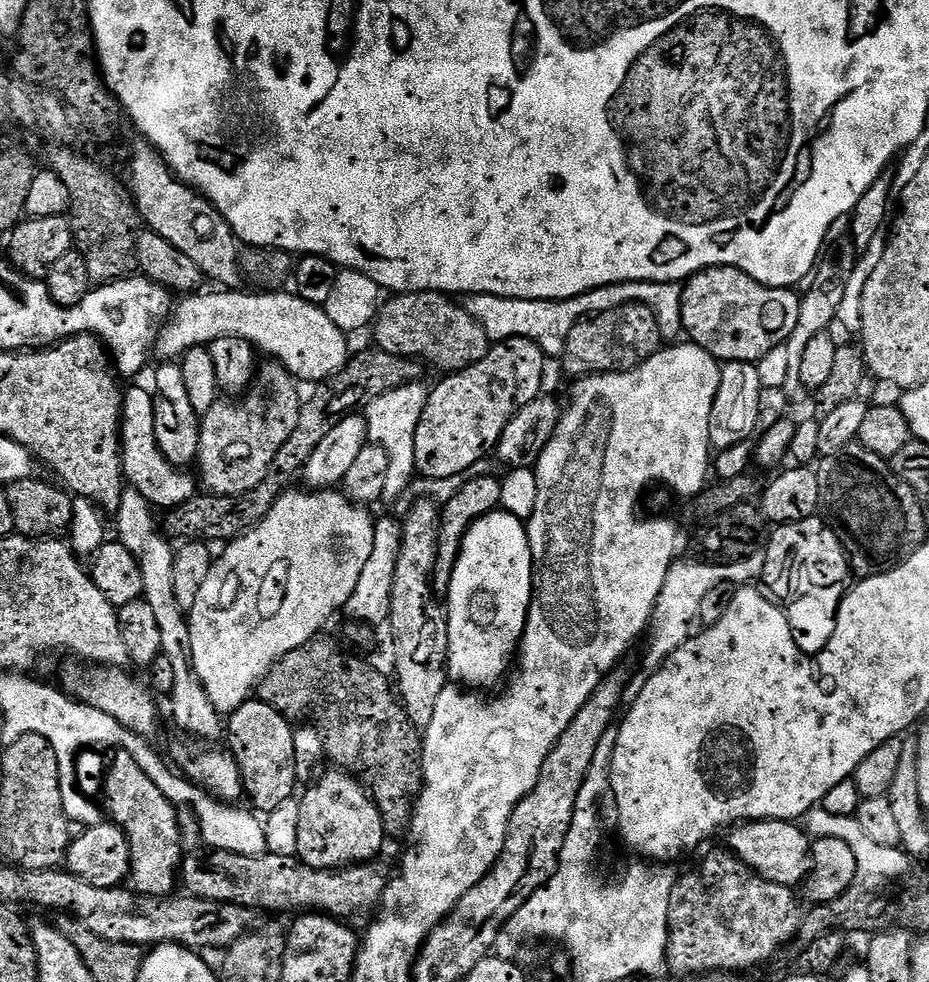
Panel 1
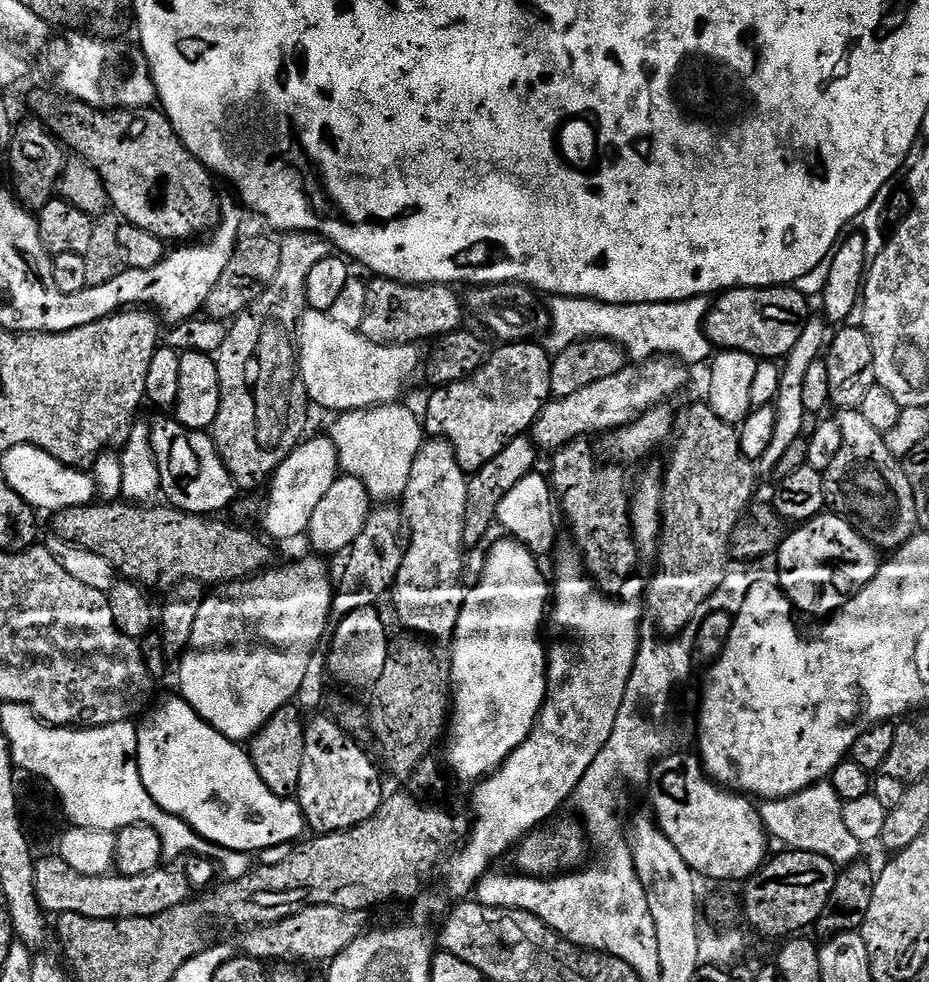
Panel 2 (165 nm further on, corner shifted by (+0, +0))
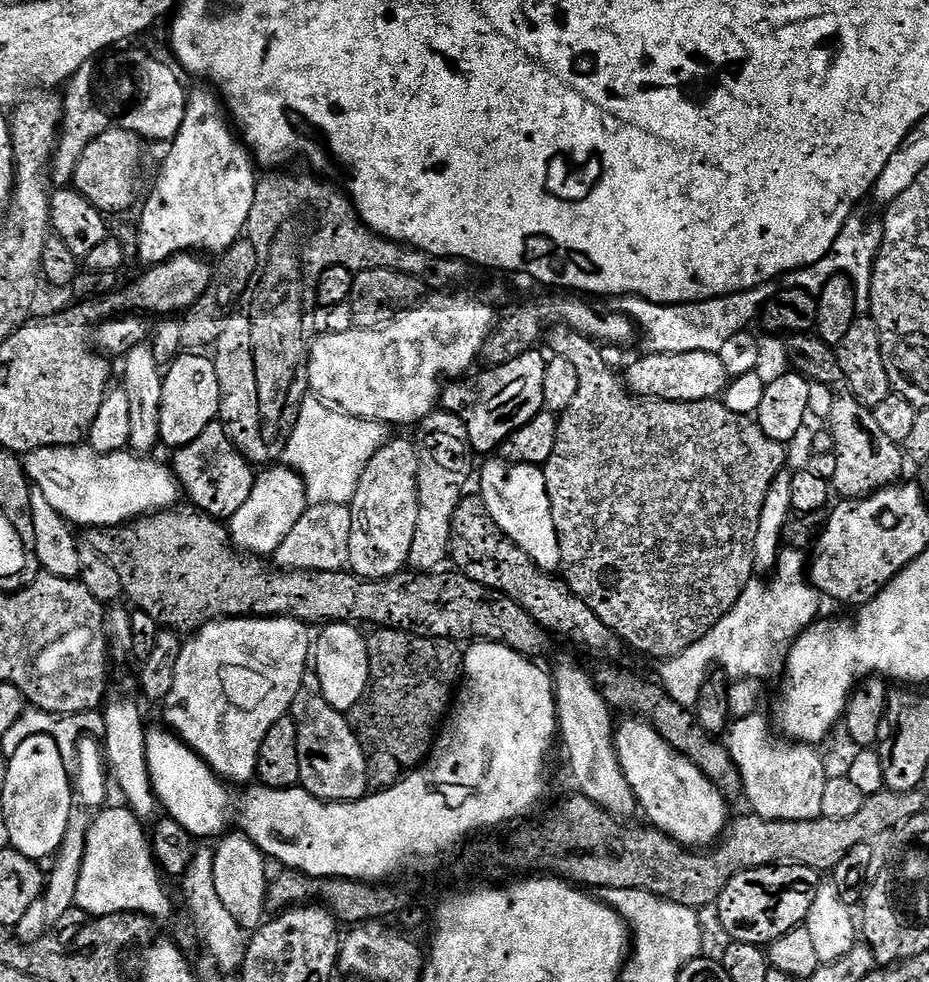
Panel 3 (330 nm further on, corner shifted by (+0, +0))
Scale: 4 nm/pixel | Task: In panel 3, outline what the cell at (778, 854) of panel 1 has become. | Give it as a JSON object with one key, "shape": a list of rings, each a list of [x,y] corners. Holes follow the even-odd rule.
{"shape":[[[635,718],[625,719],[625,724],[615,729],[616,753],[634,790],[641,813],[649,816],[651,827],[660,829],[682,845],[700,850],[712,846],[723,837],[730,824],[729,801],[682,754],[678,754],[654,731],[651,724]]]}

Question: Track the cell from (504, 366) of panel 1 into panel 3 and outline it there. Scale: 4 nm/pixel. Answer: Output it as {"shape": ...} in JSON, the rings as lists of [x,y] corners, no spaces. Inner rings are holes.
{"shape":[[[533,350],[514,358],[514,362],[506,362],[497,368],[489,367],[484,370],[488,372],[480,377],[469,375],[449,383],[443,389],[443,411],[456,415],[465,423],[476,454],[495,453],[506,438],[510,438],[510,434],[522,430],[526,422],[545,411],[542,382],[546,379],[547,365],[546,356],[540,350]]]}

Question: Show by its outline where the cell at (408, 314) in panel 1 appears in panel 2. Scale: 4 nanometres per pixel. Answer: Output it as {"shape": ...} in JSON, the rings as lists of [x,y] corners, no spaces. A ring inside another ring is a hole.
{"shape":[[[383,278],[373,279],[368,284],[366,294],[366,318],[362,318],[359,332],[375,344],[414,344],[420,340],[428,340],[431,336],[443,338],[461,327],[466,320],[466,309],[459,295],[455,296],[453,289],[446,284],[400,284],[397,280]]]}

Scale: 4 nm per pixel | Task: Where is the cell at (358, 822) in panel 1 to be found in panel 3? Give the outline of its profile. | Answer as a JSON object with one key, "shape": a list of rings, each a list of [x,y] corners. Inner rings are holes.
{"shape":[[[315,670],[304,673],[302,686],[298,686],[298,694],[292,703],[290,719],[298,730],[299,787],[330,804],[348,804],[369,795],[366,754],[354,734],[349,717],[326,702],[322,682],[318,682]]]}

